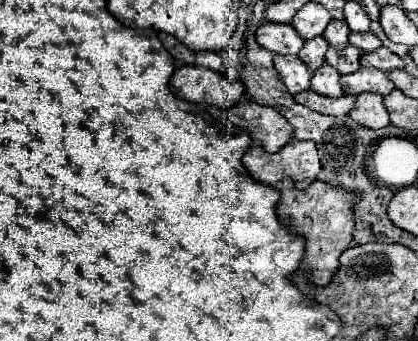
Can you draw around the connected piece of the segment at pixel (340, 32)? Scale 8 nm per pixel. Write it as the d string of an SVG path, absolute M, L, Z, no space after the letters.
M331 20L329 26L325 28L323 36L325 40L333 46L333 48L345 48L349 42L347 42L347 36L349 36L349 26L345 20Z

